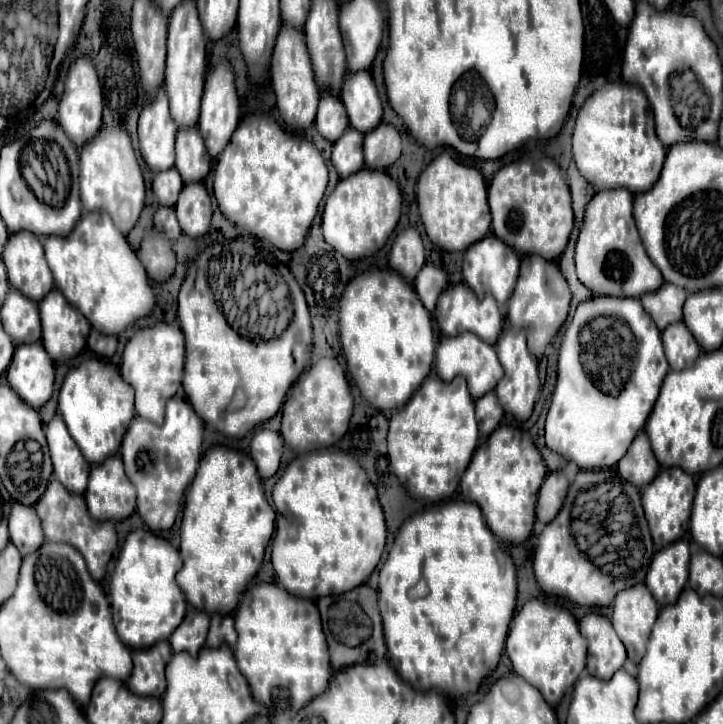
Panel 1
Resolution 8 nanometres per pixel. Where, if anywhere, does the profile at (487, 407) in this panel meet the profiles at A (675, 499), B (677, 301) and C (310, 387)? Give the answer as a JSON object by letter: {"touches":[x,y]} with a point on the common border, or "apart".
{"A":"apart","B":"apart","C":"apart"}

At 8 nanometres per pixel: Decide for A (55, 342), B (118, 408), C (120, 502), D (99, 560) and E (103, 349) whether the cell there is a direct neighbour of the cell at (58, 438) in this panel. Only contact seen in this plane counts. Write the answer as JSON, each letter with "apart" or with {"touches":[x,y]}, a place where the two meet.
{"A":"apart","B":{"touches":[74,439]},"C":{"touches":[87,480]},"D":{"touches":[66,487]},"E":"apart"}

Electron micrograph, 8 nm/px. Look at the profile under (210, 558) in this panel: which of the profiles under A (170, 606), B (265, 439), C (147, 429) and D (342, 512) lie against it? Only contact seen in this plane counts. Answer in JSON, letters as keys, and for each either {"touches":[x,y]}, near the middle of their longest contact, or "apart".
{"A":{"touches":[176,576]},"B":{"touches":[255,465]},"C":{"touches":[191,482]},"D":{"touches":[274,522]}}

